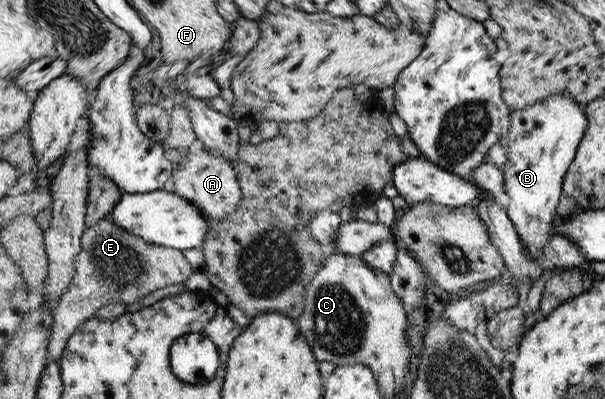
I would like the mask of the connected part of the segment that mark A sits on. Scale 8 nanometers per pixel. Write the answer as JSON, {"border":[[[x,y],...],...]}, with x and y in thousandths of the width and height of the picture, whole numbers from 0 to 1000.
{"border":[[[337,363],[314,373],[311,393],[291,414],[286,444],[291,484],[312,496],[327,519],[334,519],[334,529],[347,551],[357,551],[357,556],[374,551],[374,544],[382,541],[398,511],[402,486],[397,441],[385,406],[359,388]]]}

